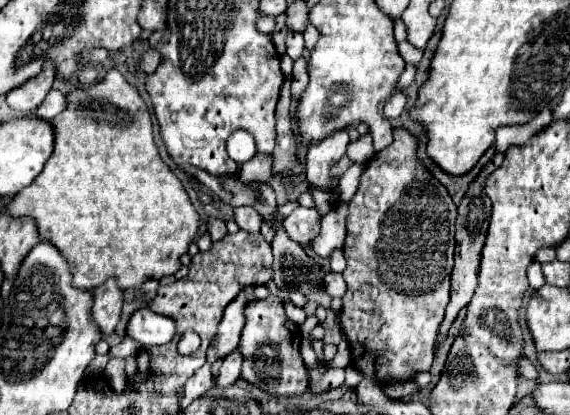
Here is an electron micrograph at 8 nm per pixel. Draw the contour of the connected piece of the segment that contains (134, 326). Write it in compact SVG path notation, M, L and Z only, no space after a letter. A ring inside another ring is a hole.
M141 308L133 312L125 332L141 346L161 346L175 336L175 322L151 308Z

